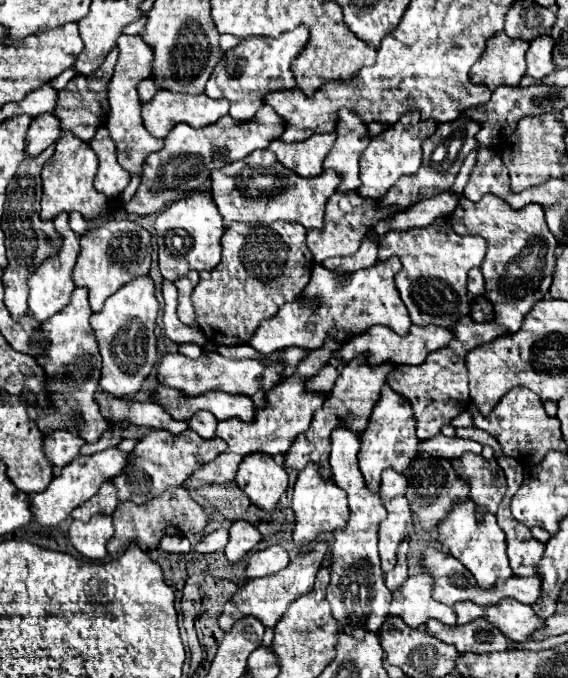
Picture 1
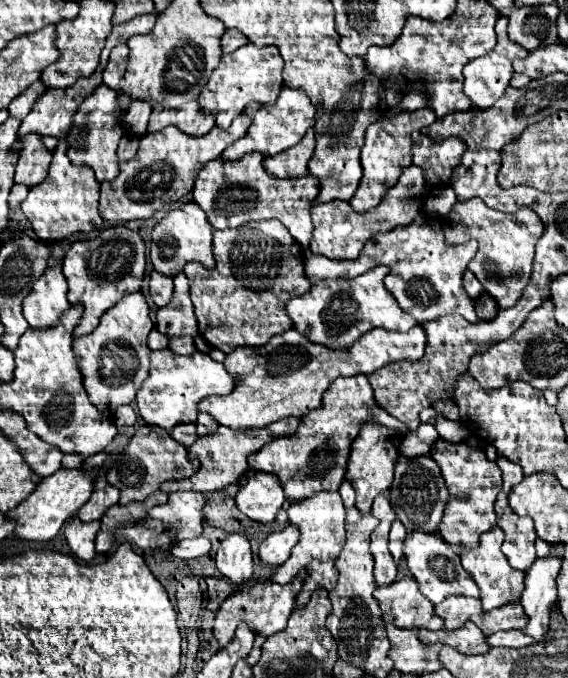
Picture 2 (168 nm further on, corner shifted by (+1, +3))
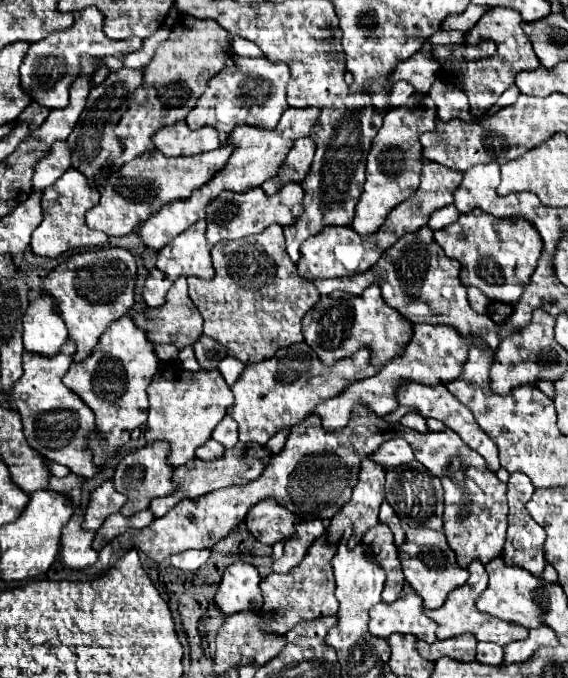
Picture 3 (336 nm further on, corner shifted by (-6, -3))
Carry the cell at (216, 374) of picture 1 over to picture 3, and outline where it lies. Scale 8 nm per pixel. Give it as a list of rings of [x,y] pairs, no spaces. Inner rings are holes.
[[[164,363],[156,371],[150,387],[148,387],[148,421],[146,421],[146,441],[152,443],[154,439],[164,439],[170,443],[170,459],[172,467],[184,465],[194,459],[194,451],[210,439],[214,427],[222,421],[226,409],[234,403],[234,395],[222,375],[212,369],[198,373],[186,371],[180,363]]]

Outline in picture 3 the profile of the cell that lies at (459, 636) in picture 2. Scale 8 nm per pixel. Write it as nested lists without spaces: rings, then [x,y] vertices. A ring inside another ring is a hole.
[[[458,635],[454,639],[444,639],[444,641],[436,641],[432,645],[428,645],[426,641],[418,641],[418,653],[424,659],[430,661],[438,661],[440,657],[452,657],[458,661],[474,661],[476,659],[476,645],[478,641],[474,639],[474,635]]]

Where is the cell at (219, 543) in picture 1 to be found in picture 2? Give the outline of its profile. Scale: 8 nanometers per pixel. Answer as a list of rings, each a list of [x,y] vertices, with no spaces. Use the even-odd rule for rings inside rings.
[[[195,537],[195,539],[183,539],[175,545],[171,545],[167,551],[179,559],[197,559],[201,555],[207,555],[211,549],[209,539],[205,537]]]

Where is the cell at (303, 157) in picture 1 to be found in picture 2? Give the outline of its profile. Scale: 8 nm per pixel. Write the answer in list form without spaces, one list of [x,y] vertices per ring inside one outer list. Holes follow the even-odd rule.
[[[309,129],[299,141],[299,145],[293,145],[291,149],[285,149],[283,153],[277,153],[275,157],[267,157],[263,161],[263,167],[267,173],[275,177],[303,177],[307,175],[307,161],[311,159],[315,149],[315,135],[313,129]]]

